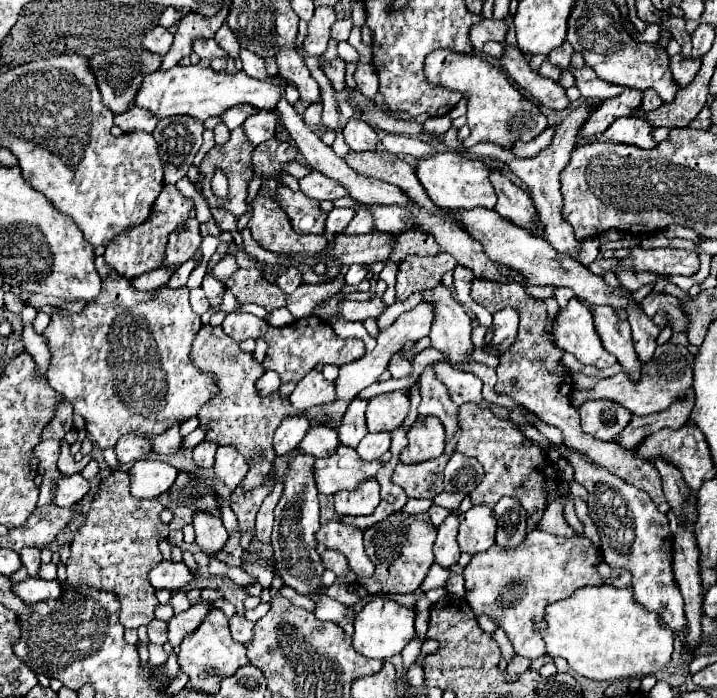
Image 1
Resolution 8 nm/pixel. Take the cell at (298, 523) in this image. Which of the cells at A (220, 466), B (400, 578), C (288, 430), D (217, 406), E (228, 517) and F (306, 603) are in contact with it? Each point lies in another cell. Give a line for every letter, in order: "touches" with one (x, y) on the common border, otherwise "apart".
A: apart
B: touches (322, 562)
C: touches (288, 452)
D: touches (272, 467)
E: apart
F: touches (301, 594)

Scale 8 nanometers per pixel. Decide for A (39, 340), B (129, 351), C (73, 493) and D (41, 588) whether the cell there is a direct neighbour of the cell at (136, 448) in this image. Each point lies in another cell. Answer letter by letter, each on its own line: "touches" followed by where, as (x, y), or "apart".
A: apart
B: touches (131, 434)
C: apart
D: apart

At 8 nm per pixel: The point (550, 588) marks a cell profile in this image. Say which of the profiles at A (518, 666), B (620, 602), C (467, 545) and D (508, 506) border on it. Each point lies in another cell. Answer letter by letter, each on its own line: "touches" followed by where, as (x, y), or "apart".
A: touches (524, 656)
B: touches (560, 600)
C: touches (484, 550)
D: touches (510, 546)

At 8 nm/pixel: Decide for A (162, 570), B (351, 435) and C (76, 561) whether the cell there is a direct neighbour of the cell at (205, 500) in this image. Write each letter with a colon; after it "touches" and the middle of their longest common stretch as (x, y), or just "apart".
A: apart
B: apart
C: touches (161, 502)

